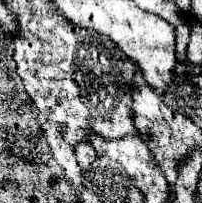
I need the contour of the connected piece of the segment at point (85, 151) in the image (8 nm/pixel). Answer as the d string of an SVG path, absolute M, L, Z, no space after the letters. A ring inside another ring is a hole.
M84 143L84 145L78 145L76 149L76 159L78 159L78 165L82 167L82 171L88 171L88 167L96 161L96 151L90 143Z

